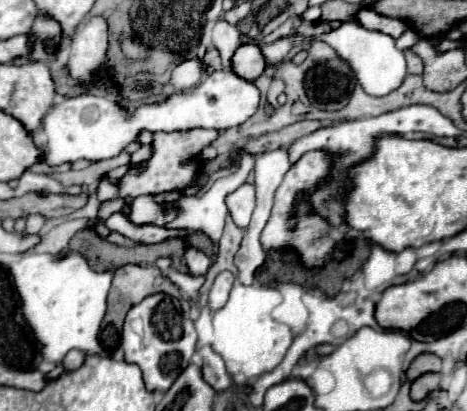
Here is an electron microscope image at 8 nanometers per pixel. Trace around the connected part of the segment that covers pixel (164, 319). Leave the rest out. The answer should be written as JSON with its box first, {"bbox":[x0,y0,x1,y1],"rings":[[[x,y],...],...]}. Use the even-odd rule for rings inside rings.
{"bbox":[120,295,197,391],"rings":[[[149,295],[139,305],[127,312],[120,335],[120,347],[125,351],[125,361],[139,365],[143,381],[149,391],[167,391],[179,373],[191,363],[195,353],[197,333],[189,317],[183,315],[177,299],[169,295]]]}

